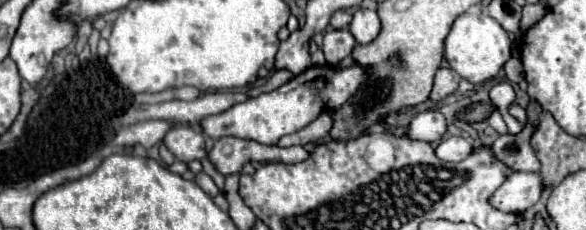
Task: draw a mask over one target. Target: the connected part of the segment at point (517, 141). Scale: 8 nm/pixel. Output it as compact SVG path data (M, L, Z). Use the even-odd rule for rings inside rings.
M526 123L526 129L520 135L502 135L492 143L494 157L510 167L512 171L526 171L526 173L538 173L540 163L534 155L534 149L530 147L530 137L534 133L534 127Z

